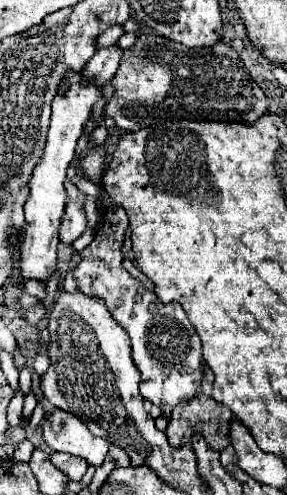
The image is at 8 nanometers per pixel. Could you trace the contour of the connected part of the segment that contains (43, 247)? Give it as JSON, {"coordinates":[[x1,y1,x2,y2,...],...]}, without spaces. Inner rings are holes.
{"coordinates":[[71,73,69,91,55,97,53,101,53,115,51,115,45,155,41,157,41,161,37,163,33,171,33,177,29,181,29,199,25,203,27,227,25,227,25,235,21,243,21,261,19,261,19,271,23,281,35,279,45,283,57,269,59,225,67,207,67,193,65,193,63,181,77,147,77,139,83,133,83,125,85,121,89,121,93,103,99,99,101,99,101,89,95,89,93,85,83,85,81,73]]}

